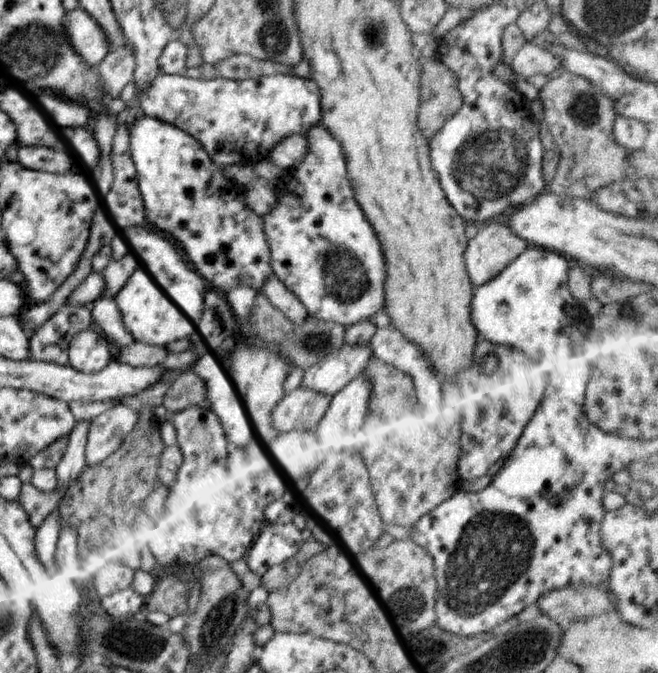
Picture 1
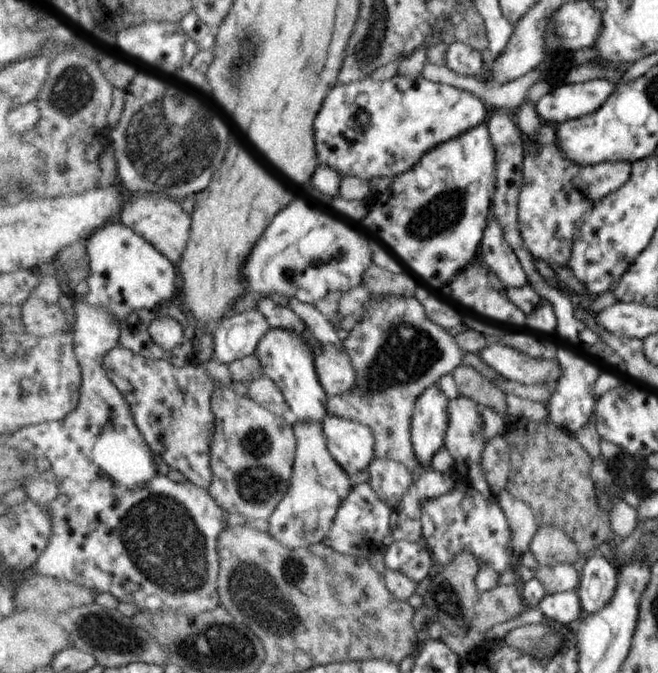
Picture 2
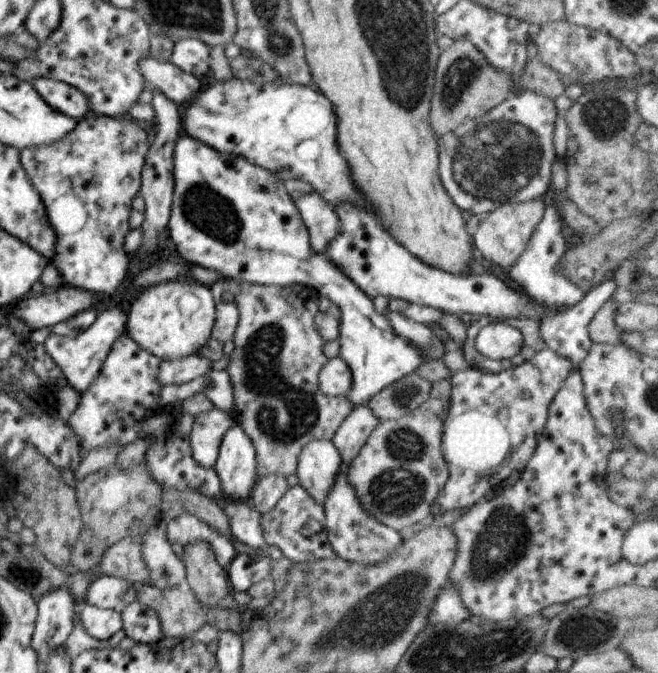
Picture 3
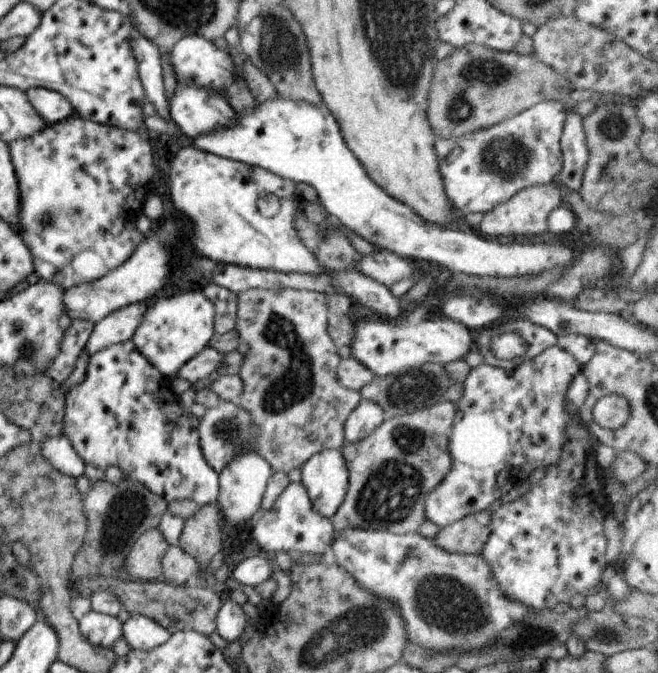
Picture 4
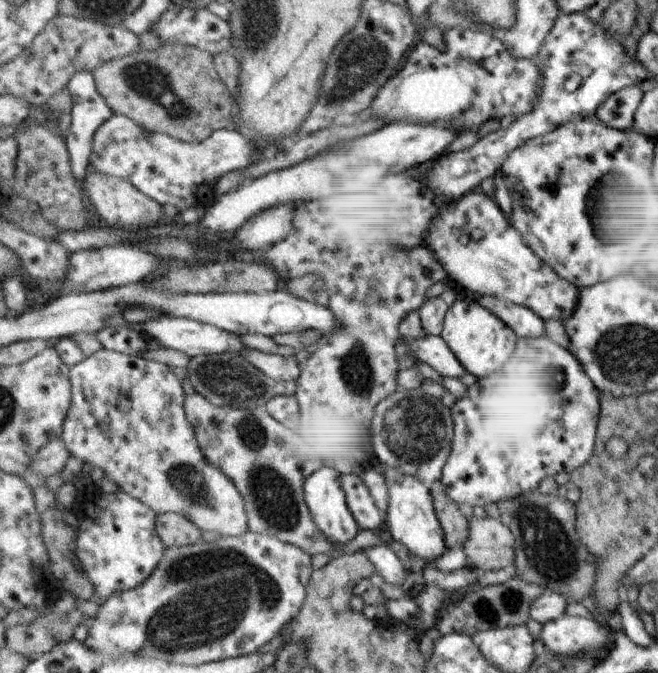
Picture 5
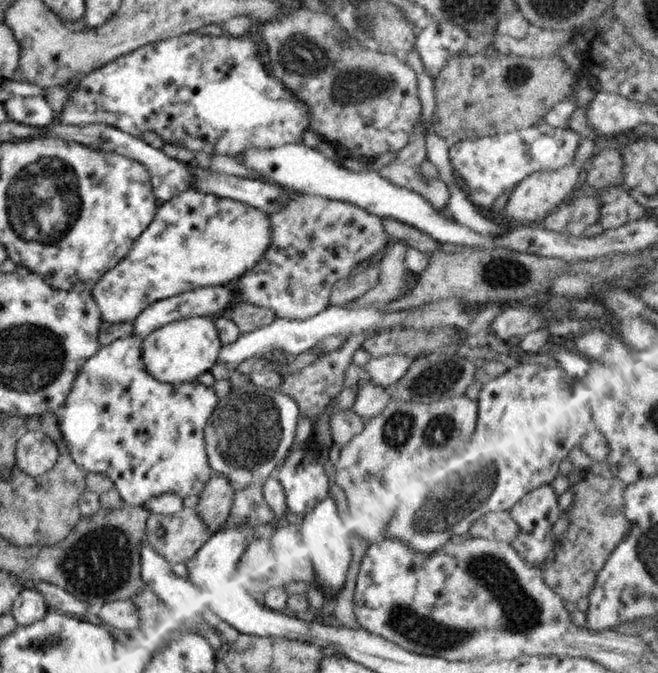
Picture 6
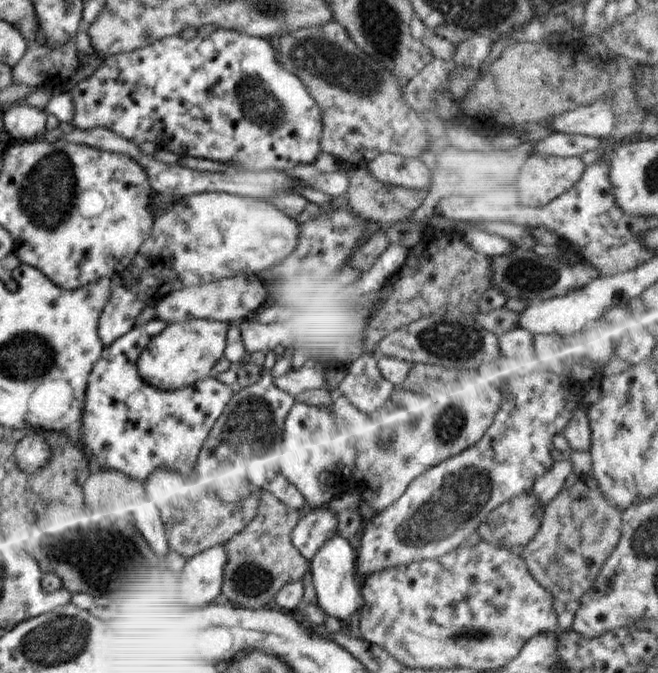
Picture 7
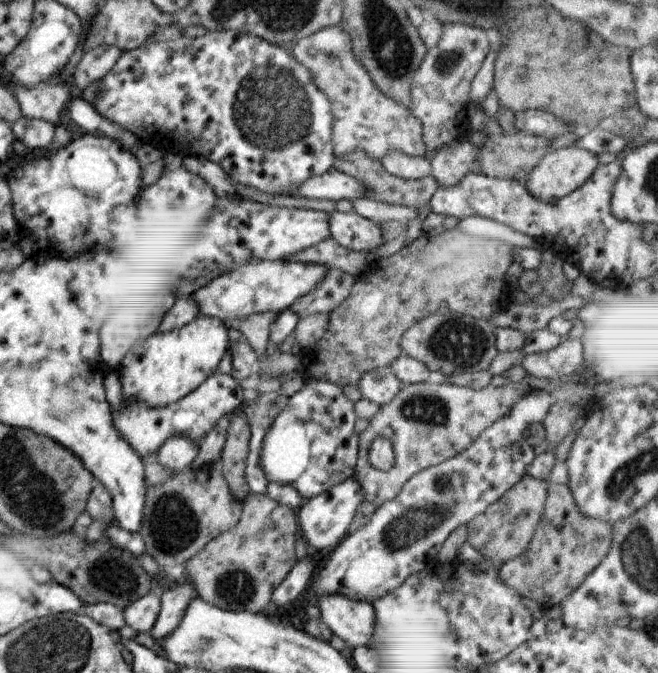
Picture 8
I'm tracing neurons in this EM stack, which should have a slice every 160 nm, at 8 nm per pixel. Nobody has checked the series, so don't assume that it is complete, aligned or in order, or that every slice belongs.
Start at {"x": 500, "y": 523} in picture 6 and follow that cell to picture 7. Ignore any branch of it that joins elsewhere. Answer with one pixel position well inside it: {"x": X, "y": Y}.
{"x": 514, "y": 523}

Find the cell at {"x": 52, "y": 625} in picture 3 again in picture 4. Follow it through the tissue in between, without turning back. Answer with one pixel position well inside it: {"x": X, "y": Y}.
{"x": 38, "y": 649}

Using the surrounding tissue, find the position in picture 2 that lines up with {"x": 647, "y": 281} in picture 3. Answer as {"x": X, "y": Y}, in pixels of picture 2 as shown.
{"x": 15, "y": 272}

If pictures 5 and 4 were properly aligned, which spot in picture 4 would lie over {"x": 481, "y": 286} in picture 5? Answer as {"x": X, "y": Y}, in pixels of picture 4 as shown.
{"x": 176, "y": 286}

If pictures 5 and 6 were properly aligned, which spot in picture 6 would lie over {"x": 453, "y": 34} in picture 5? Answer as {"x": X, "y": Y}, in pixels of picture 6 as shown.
{"x": 199, "y": 37}

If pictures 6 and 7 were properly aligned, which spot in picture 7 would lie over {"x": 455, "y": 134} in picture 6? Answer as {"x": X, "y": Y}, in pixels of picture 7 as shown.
{"x": 453, "y": 134}

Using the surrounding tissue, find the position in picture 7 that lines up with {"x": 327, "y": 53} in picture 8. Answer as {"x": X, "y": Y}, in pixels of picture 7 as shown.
{"x": 320, "y": 56}

